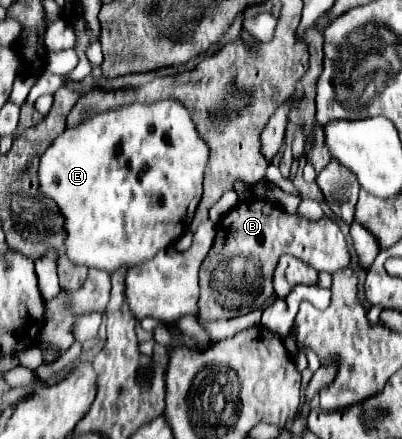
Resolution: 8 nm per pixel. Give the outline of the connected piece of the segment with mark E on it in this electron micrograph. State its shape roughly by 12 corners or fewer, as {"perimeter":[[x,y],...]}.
{"perimeter":[[180,100],[66,128],[40,156],[70,262],[176,244],[210,146]]}

